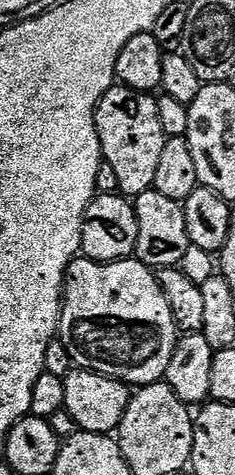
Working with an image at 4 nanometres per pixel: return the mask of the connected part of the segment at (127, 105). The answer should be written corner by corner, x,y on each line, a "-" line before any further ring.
112,86
97,106
95,125
103,147
103,159
119,183
118,191
128,198
152,191
157,165
161,163
161,150
165,150
169,139
161,126
158,99
150,92

